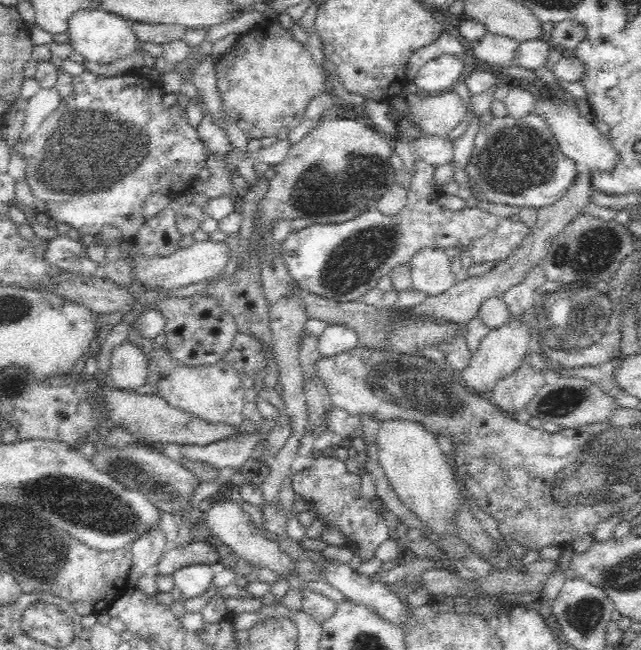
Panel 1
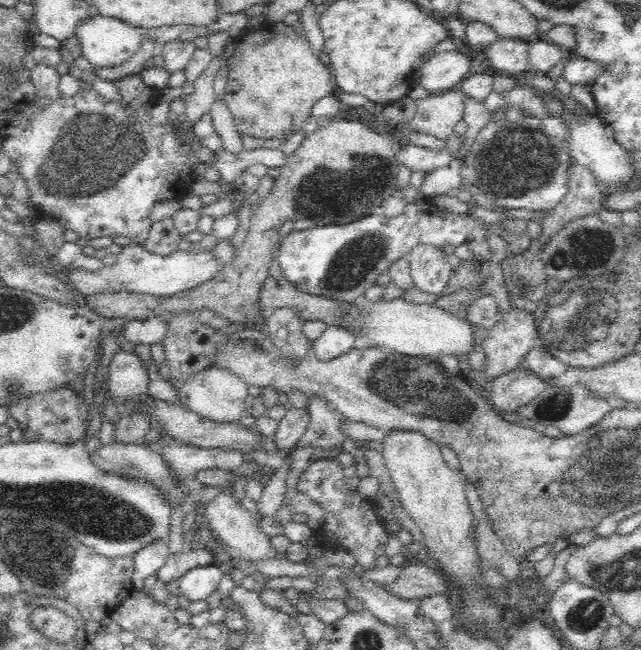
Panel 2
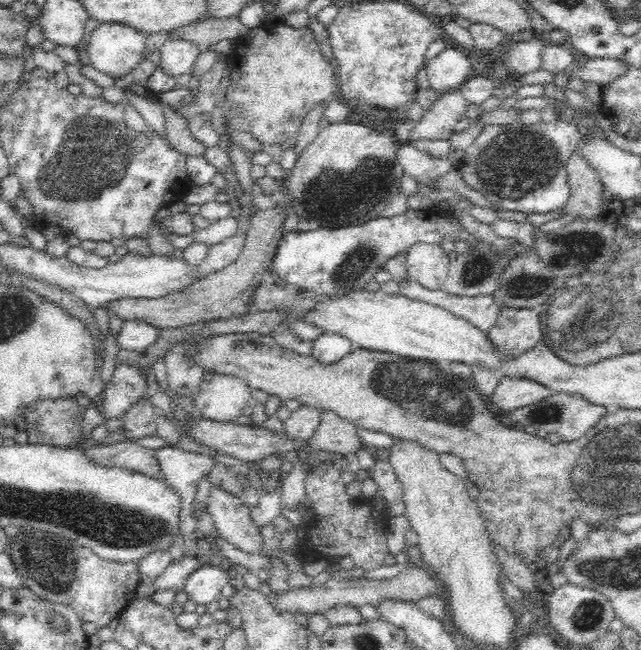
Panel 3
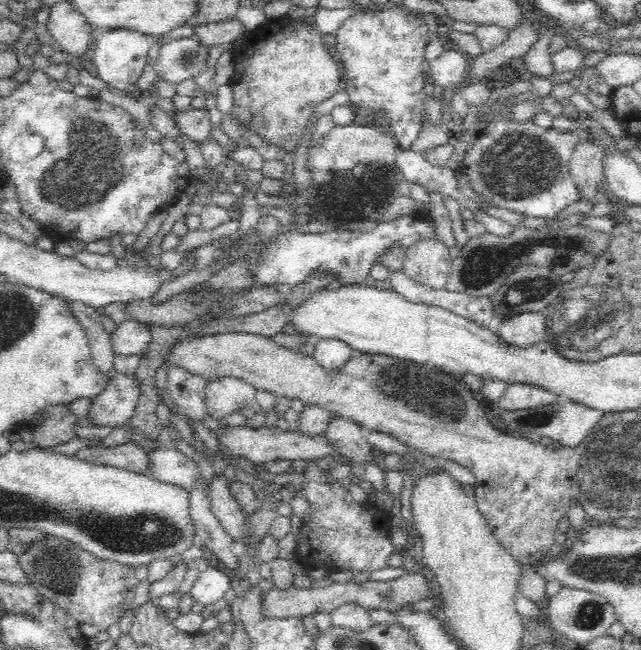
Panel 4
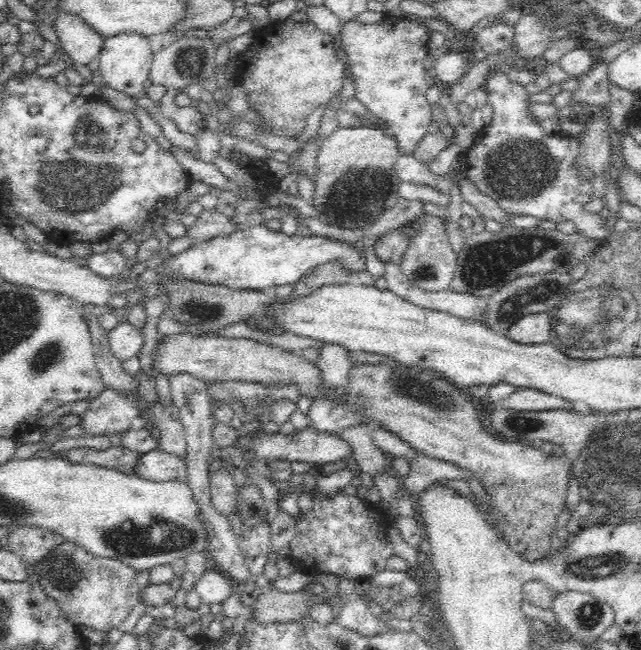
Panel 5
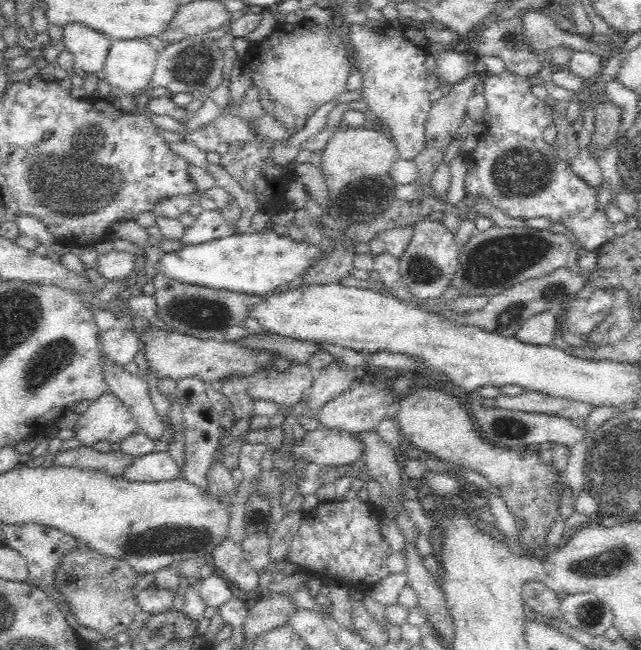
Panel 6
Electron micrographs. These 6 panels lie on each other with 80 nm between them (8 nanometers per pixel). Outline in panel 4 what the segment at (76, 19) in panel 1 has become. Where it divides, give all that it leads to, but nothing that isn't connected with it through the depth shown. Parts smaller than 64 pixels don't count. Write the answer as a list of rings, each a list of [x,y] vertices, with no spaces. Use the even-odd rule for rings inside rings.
[[[114,28],[99,31],[95,39],[94,56],[92,56],[98,77],[106,81],[110,87],[123,91],[125,96],[139,100],[144,94],[137,84],[145,66],[151,63],[148,56],[149,49],[156,40],[154,36],[144,35],[132,29]]]

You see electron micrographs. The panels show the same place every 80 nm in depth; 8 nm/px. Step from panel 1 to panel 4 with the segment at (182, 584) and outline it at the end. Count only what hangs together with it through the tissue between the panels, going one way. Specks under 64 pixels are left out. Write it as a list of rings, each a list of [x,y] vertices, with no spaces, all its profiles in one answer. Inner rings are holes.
[[[204,565],[189,594],[193,602],[210,607],[217,600],[222,599],[230,587],[229,579],[224,572],[219,568]]]

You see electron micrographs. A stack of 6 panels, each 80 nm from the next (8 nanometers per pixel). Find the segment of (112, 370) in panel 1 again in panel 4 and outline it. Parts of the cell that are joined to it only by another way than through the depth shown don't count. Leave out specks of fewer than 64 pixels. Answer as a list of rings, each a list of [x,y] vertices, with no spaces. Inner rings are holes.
[[[118,373],[109,379],[104,390],[91,399],[88,418],[92,426],[112,428],[127,424],[136,408],[140,394],[140,381],[133,374]]]

